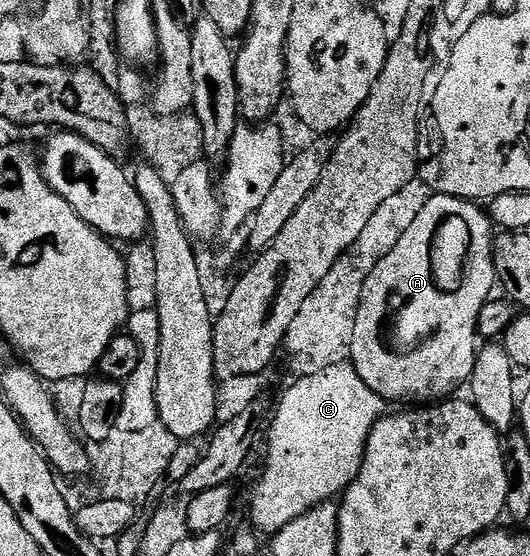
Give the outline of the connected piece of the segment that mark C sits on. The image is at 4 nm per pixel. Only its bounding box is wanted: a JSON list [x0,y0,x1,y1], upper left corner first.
[251,363,387,535]

